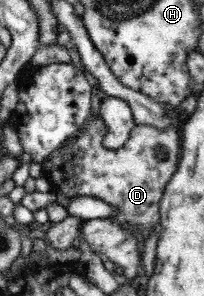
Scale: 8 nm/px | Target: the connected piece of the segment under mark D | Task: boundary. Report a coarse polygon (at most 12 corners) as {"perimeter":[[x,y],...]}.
{"perimeter":[[90,111],[43,163],[52,192],[111,205],[142,250],[179,167],[173,125],[135,124],[101,145]]}

